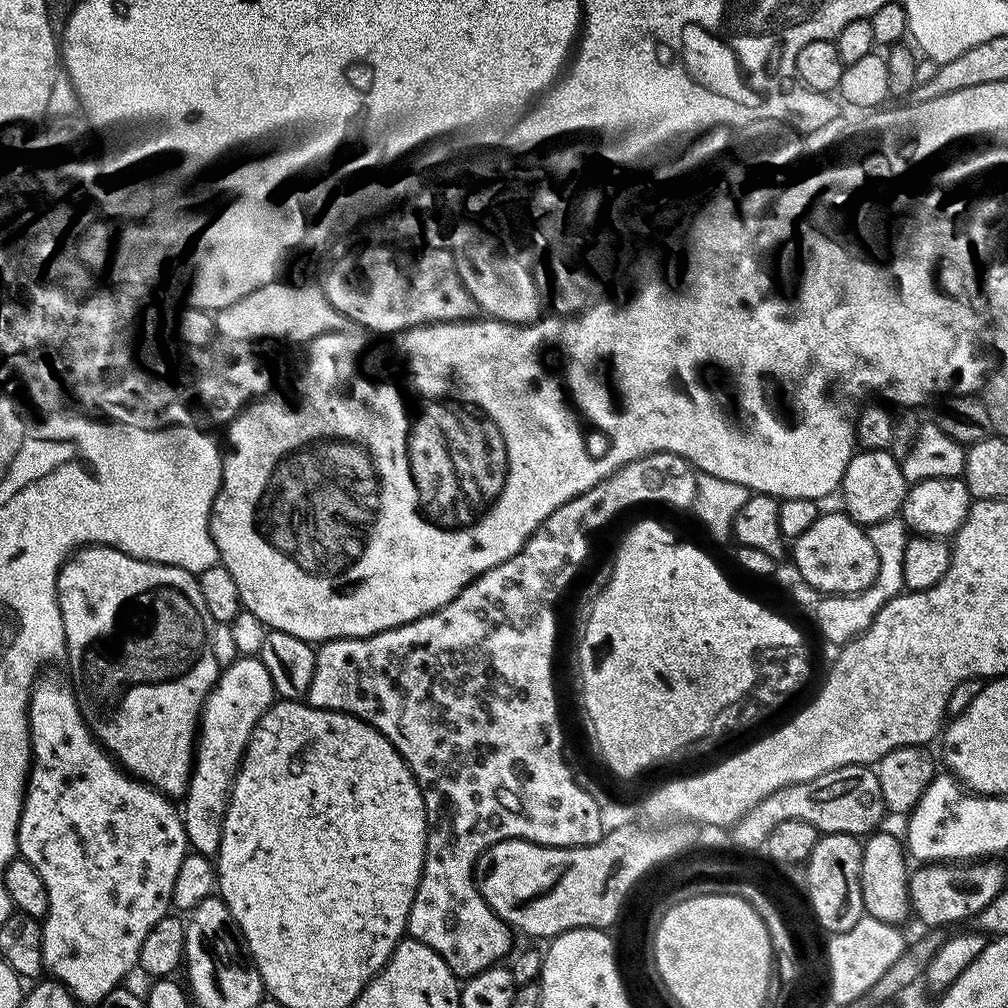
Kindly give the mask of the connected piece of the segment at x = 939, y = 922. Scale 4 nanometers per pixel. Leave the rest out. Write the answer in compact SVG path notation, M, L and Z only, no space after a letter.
M973 861L965 864L945 862L915 867L908 880L909 907L914 916L930 930L947 928L976 915L993 901L1006 886L1004 872L997 861Z

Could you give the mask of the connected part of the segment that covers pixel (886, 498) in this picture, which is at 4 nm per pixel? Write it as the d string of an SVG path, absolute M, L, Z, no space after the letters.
M857 451L846 466L846 474L842 474L842 482L838 489L844 495L843 511L855 524L871 526L897 515L904 504L909 490L908 479L902 474L900 460L891 451L866 452Z

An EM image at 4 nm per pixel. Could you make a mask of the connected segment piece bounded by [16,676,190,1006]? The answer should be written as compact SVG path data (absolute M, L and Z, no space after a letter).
M48 676L37 679L33 684L28 698L28 736L32 740L32 762L28 770L28 779L24 785L24 805L21 808L20 821L18 822L18 834L16 835L16 847L19 855L42 877L46 882L46 898L48 899L48 913L42 917L42 958L51 979L60 984L65 984L70 990L72 999L77 1005L92 1004L98 1006L107 996L125 983L131 968L135 969L140 962L142 942L150 930L163 916L169 915L172 908L172 891L174 890L174 878L178 878L178 866L182 866L182 858L189 855L190 849L186 830L184 829L184 817L178 811L171 799L152 788L144 781L128 775L111 756L105 752L104 747L92 736L92 731L86 726L82 714L76 705L76 696L71 687L54 677Z

